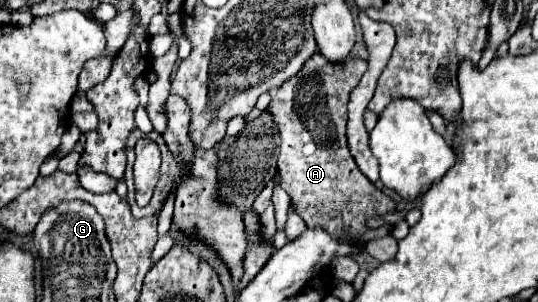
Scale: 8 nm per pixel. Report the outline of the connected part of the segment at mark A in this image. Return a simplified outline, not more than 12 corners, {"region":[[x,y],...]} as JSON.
{"region":[[316,53],[274,91],[280,187],[308,227],[364,249],[396,203],[348,151],[364,71]]}

